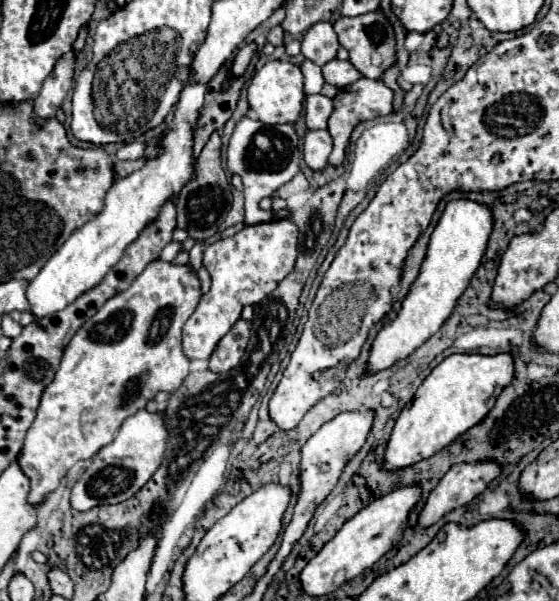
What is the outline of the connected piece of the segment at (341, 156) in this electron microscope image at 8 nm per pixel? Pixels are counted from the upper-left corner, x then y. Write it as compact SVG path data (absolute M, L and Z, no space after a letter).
M359 78L355 84L337 90L337 96L333 98L335 110L329 118L329 134L333 138L333 152L329 156L331 166L341 166L345 160L345 152L349 146L349 138L353 128L363 122L363 120L373 120L379 116L387 116L393 112L393 90L387 88L381 80L371 80L371 78Z

